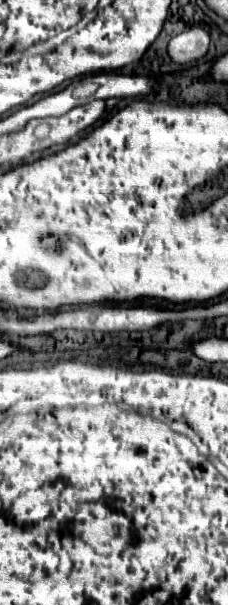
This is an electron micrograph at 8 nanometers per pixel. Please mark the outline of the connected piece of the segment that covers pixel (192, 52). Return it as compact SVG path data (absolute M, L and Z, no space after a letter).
M190 28L174 36L168 44L168 56L176 64L190 64L206 56L210 46L210 36L202 28Z

